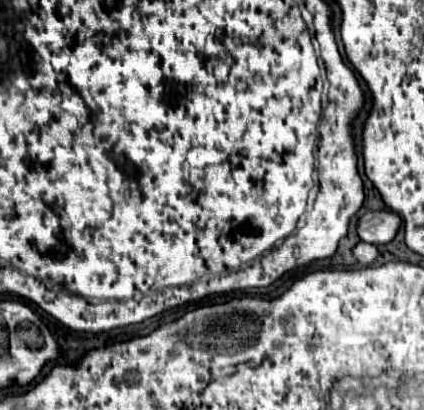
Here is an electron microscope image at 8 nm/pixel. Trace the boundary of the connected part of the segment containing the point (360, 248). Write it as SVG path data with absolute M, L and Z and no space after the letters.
M359 241L359 243L353 247L353 257L355 257L361 265L371 265L371 263L375 261L375 257L377 257L377 247Z

